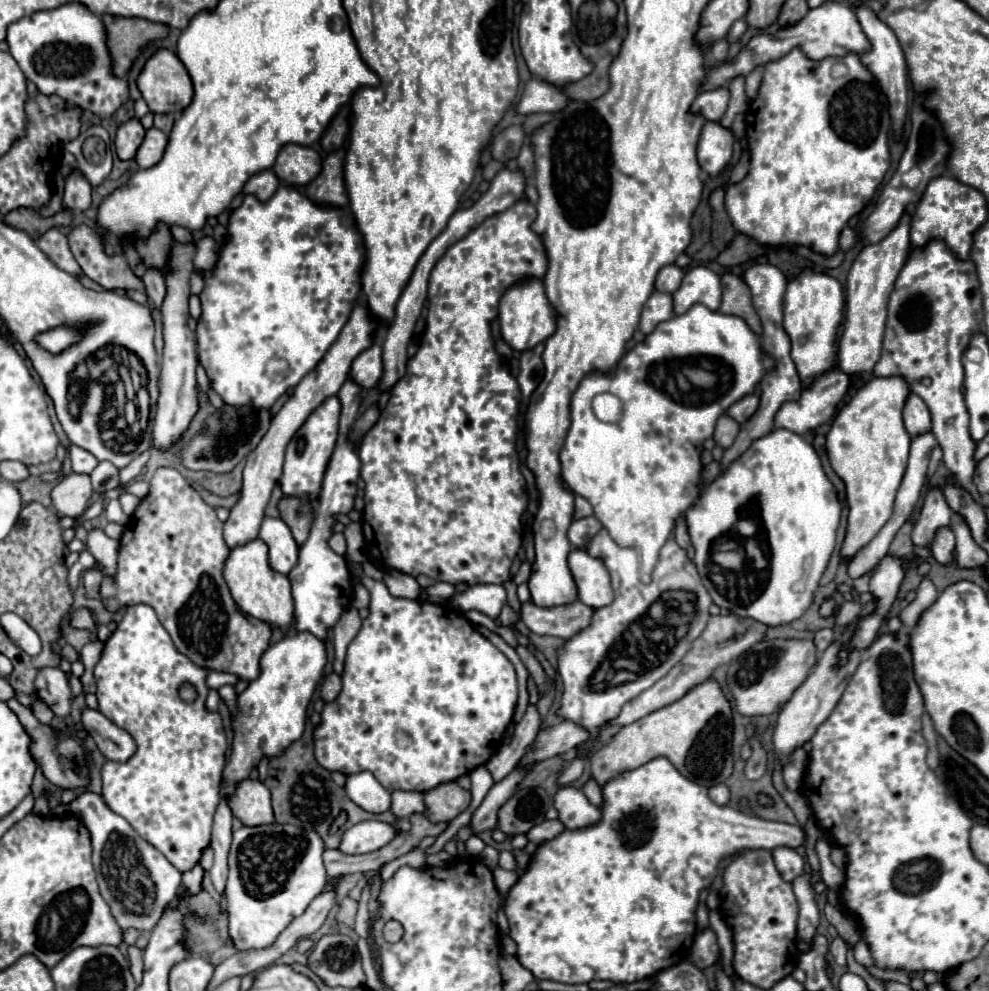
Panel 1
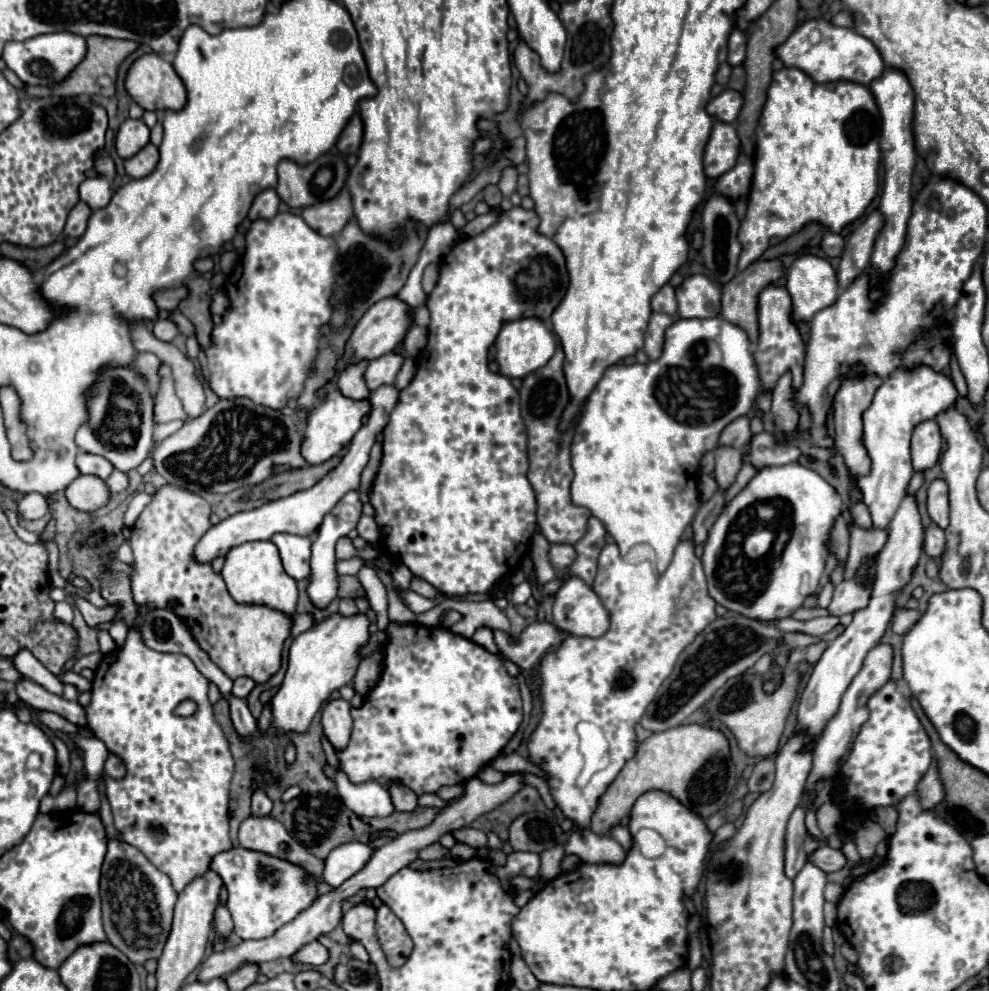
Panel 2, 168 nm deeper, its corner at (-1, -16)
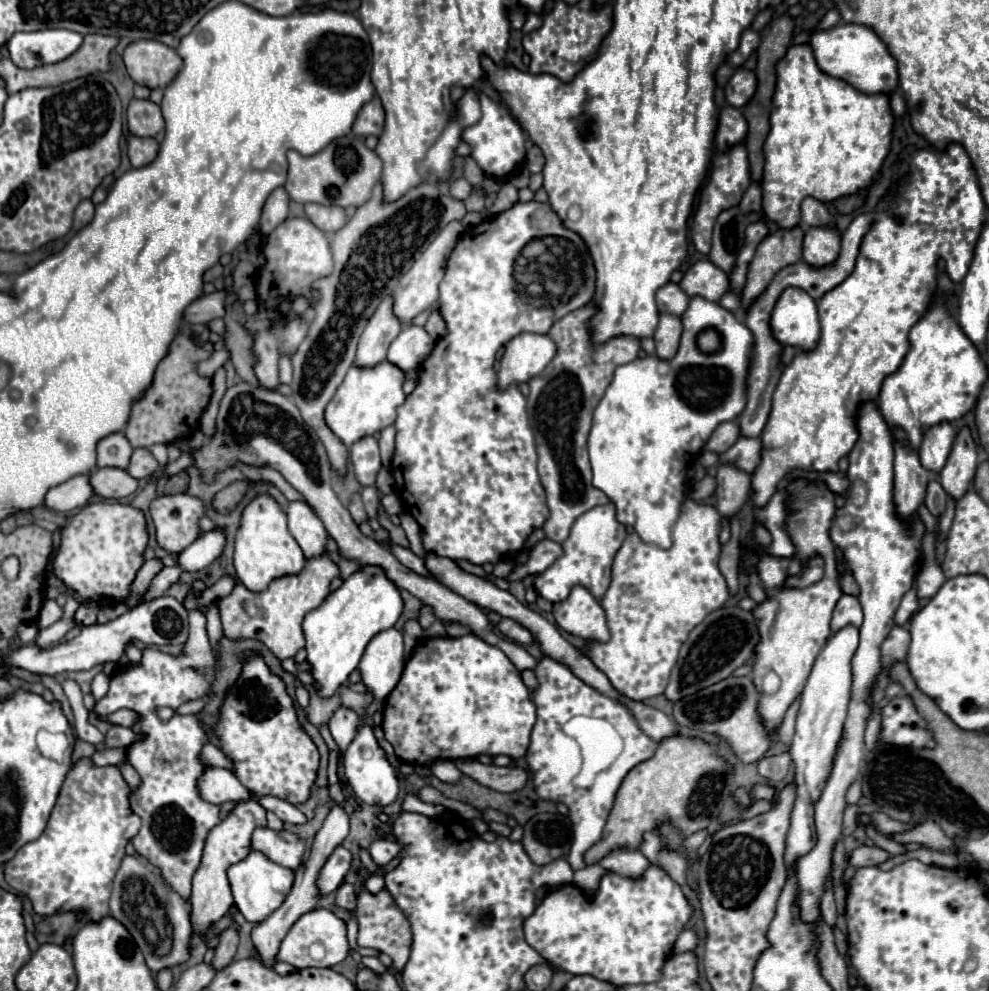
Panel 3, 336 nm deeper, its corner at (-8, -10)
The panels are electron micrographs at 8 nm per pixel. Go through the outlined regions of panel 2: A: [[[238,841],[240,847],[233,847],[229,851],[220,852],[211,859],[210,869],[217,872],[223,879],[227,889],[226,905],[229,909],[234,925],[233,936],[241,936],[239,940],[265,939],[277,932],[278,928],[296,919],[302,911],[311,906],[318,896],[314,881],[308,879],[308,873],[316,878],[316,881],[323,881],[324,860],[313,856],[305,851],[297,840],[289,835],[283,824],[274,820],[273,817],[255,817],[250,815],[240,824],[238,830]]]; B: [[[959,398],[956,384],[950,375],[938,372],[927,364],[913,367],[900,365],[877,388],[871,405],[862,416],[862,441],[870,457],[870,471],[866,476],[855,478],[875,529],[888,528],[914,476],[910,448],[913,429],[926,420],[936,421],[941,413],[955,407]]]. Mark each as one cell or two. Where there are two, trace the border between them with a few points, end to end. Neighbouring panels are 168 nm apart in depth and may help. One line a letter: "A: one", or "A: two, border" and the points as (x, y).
A: two, border (240, 847), (287, 859), (307, 873)
B: one

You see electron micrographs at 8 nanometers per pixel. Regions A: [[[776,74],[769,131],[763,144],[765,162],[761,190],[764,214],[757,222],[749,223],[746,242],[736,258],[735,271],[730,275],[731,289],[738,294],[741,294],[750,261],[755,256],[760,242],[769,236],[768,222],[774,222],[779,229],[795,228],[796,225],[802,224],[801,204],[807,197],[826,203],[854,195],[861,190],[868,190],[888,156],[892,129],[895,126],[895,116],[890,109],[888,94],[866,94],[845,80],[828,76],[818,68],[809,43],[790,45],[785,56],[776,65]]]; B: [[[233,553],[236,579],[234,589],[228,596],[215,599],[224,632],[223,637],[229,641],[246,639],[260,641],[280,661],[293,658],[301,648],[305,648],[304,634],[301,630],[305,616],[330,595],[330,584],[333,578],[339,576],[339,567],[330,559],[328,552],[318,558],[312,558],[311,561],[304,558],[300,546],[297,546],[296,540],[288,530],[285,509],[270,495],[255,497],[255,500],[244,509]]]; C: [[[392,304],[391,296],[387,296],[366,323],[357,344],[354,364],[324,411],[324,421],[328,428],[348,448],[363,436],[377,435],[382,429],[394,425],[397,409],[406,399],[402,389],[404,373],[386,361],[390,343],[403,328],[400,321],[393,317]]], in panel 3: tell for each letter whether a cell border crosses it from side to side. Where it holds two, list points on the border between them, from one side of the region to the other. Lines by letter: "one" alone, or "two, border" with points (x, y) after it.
A: one
B: two, border (307, 561), (298, 573), (278, 577), (262, 591), (252, 591), (240, 582), (236, 582)
C: two, border (385, 359), (370, 368), (360, 368), (353, 365)

